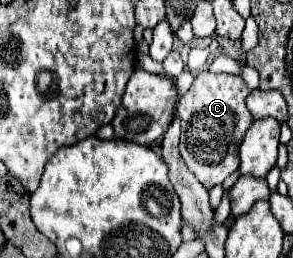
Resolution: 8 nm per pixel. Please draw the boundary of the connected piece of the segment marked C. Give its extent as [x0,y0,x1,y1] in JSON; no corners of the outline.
[177,72,253,190]

